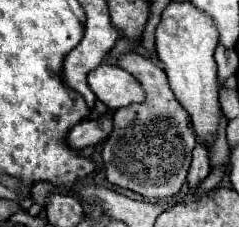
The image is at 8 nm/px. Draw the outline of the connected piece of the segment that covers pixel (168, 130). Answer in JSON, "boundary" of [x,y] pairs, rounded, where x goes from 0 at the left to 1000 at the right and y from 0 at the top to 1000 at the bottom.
{"boundary":[[[531,229],[498,247],[490,291],[556,326],[598,370],[607,441],[590,458],[481,485],[473,502],[473,581],[431,643],[448,793],[615,872],[707,872],[757,837],[782,784],[799,661],[816,652],[799,511],[715,405],[699,335],[665,282],[573,229],[556,229],[556,247]]]}

